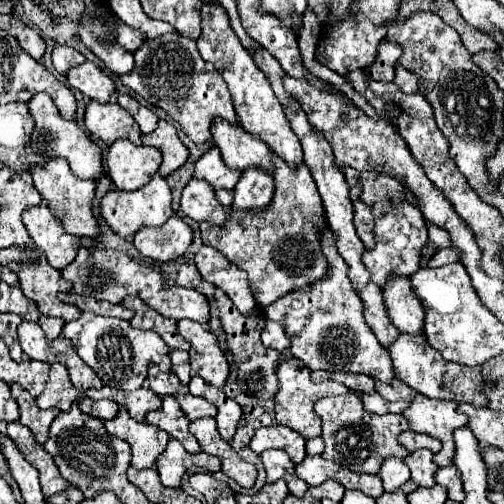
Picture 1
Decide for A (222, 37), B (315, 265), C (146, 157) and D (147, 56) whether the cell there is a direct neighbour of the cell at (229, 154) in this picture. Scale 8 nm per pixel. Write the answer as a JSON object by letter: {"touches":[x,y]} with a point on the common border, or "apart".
{"A":{"touches":[255,135]},"B":{"touches":[271,163]},"C":"apart","D":{"touches":[218,118]}}

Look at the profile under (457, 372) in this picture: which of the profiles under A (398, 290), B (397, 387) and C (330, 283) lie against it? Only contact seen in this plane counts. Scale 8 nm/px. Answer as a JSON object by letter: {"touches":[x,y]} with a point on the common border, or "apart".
{"A":{"touches":[411,334]},"B":{"touches":[410,387]},"C":{"touches":[392,364]}}

